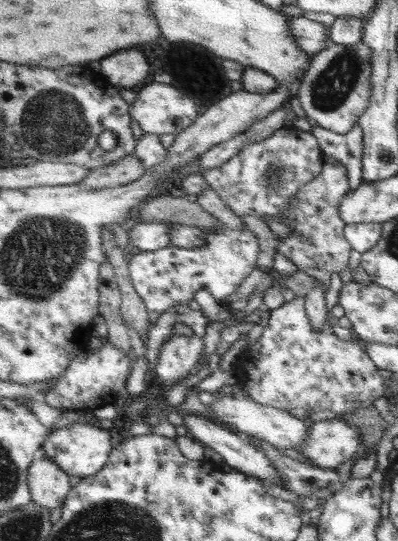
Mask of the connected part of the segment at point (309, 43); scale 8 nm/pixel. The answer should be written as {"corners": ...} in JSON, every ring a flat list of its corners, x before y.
{"corners":[[304,16,292,18,290,32,292,32,292,38,296,38,296,44,310,56,314,56,316,52,320,52,332,44,330,28,320,22,308,20]]}

